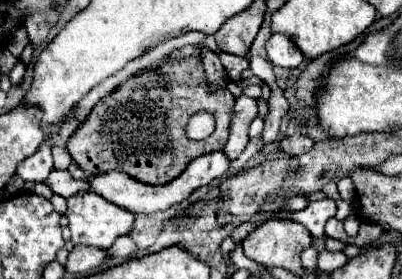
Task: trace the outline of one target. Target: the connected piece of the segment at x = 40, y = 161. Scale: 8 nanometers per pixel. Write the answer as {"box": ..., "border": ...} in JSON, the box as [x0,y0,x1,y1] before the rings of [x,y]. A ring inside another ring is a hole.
{"box":[17,141,53,183],"border":[[[45,141],[45,145],[41,145],[41,149],[37,149],[35,155],[21,161],[21,165],[17,167],[17,175],[23,181],[31,181],[31,183],[45,181],[51,171],[53,171],[53,159],[51,159],[51,143],[49,141]]]}

